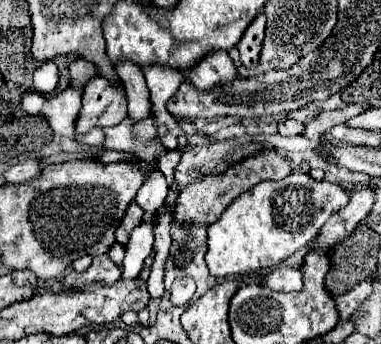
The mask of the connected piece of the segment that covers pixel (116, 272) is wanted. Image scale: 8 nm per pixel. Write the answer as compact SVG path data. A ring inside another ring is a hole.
M100 255L100 257L92 259L92 265L86 271L82 271L82 273L72 271L70 275L62 277L60 283L64 287L80 289L80 287L88 287L90 283L106 283L106 285L110 285L110 283L114 283L118 279L120 279L120 269L110 261L108 255Z

